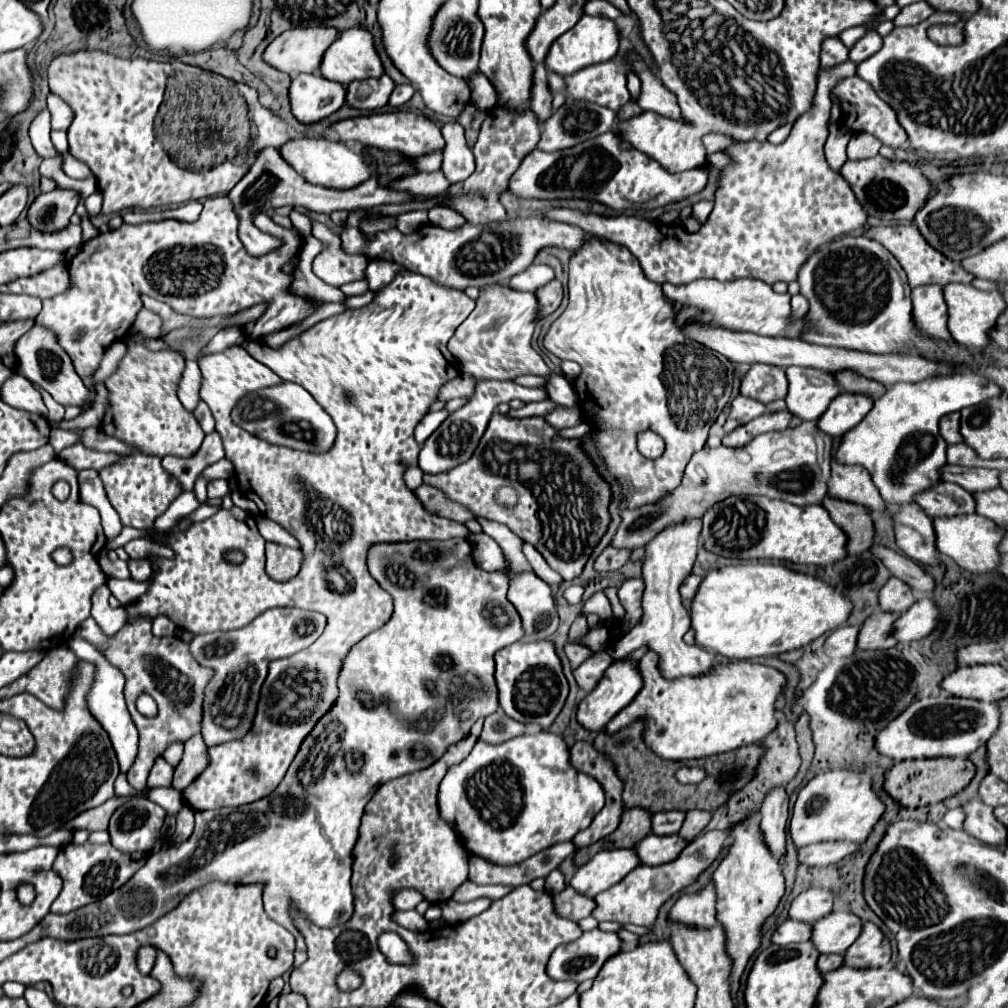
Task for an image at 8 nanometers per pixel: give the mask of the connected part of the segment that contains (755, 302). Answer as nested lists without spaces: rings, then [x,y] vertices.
[[[700,278],[678,286],[664,282],[662,290],[668,300],[680,302],[688,308],[696,308],[702,314],[710,316],[710,322],[714,326],[722,326],[738,332],[754,332],[762,336],[788,336],[788,338],[798,338],[802,332],[802,320],[798,320],[798,328],[786,326],[786,318],[790,314],[788,294],[778,294],[772,290],[770,284],[754,278],[738,278],[732,282]]]

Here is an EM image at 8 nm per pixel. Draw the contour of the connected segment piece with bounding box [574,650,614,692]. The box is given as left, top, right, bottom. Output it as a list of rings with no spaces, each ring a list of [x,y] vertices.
[[[600,650],[600,652],[594,652],[588,660],[584,660],[576,670],[574,670],[574,678],[578,682],[578,686],[584,690],[584,692],[590,692],[602,678],[604,670],[614,662],[614,658],[606,652],[606,650]]]

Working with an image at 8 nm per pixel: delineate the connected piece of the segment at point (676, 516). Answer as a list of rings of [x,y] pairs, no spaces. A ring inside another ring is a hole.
[[[802,422],[790,430],[760,434],[744,448],[704,448],[688,462],[682,486],[678,486],[674,494],[668,494],[658,506],[644,506],[638,510],[622,512],[622,522],[610,540],[610,546],[626,550],[646,546],[646,542],[650,542],[650,538],[654,538],[662,526],[680,522],[682,518],[700,518],[714,502],[738,494],[762,494],[796,506],[822,504],[828,490],[826,484],[830,480],[830,452],[832,438],[822,434],[816,428],[816,422]],[[780,448],[792,450],[792,456],[772,462],[772,454]]]

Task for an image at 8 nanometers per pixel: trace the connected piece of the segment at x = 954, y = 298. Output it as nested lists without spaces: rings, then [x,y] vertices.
[[[948,284],[944,288],[944,298],[948,304],[948,330],[950,330],[952,338],[966,348],[982,346],[982,342],[986,342],[986,334],[990,332],[990,328],[994,328],[996,318],[1006,308],[1006,302],[998,292],[982,292],[970,284],[968,286],[966,284]]]

